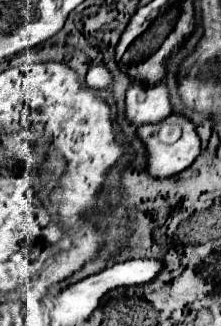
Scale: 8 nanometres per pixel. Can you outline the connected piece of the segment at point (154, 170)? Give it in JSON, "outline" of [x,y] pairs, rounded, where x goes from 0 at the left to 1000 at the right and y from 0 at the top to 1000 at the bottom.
{"outline":[[[846,371],[828,383],[828,414],[810,433],[756,445],[719,420],[692,420],[692,383],[638,383],[620,396],[629,426],[665,445],[674,463],[674,531],[692,543],[774,543],[855,512],[910,469],[910,426],[882,402],[882,383]]]}

